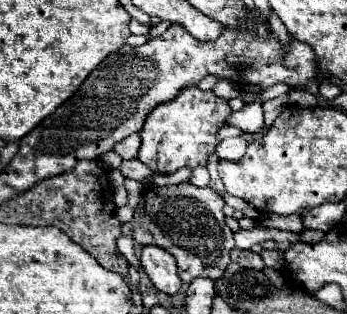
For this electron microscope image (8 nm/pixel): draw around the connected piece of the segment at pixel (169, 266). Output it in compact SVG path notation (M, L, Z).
M144 247L140 261L160 293L176 295L180 291L182 281L178 279L178 269L174 267L174 259L170 259L168 251L162 251L162 247Z

